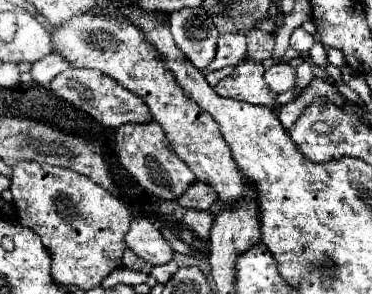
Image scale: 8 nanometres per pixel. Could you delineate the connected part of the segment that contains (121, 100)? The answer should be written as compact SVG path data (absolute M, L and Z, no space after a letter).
M65 69L63 73L59 73L49 83L49 87L51 87L51 91L55 95L59 95L61 99L65 99L65 101L73 103L75 107L83 109L87 115L97 119L103 127L119 127L119 125L125 125L127 121L149 121L149 119L153 119L141 97L127 91L113 77L109 77L109 75L101 73L101 71Z

